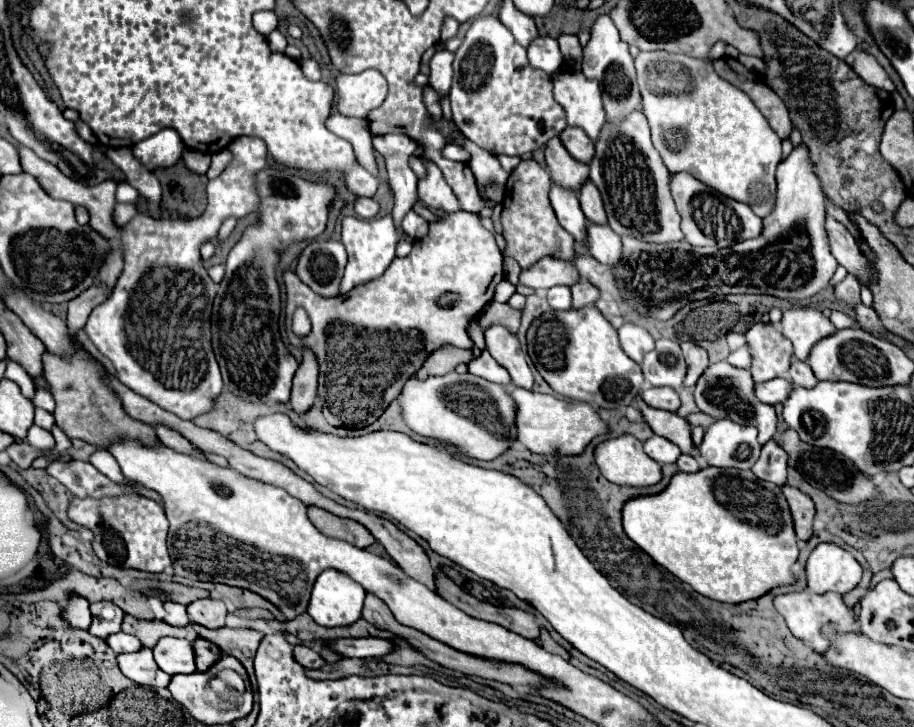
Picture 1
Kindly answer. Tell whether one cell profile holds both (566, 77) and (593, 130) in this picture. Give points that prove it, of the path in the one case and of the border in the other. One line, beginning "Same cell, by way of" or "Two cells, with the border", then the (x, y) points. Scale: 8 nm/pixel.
Same cell, by way of (588, 119)

